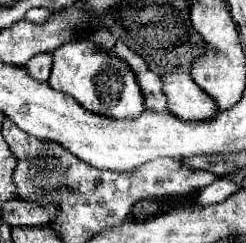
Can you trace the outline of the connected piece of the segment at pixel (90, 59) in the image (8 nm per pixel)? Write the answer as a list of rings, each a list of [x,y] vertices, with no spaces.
[[[66,42],[52,52],[54,64],[48,78],[50,88],[70,94],[80,106],[106,118],[138,118],[144,110],[144,98],[132,70],[116,56],[96,54],[92,42]]]

